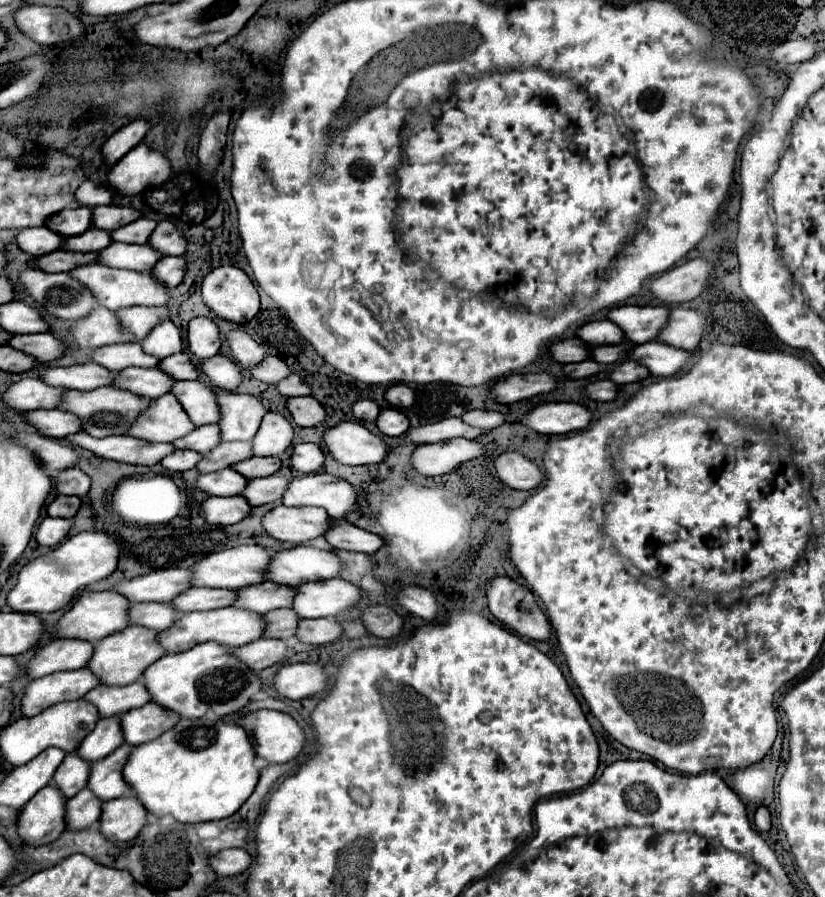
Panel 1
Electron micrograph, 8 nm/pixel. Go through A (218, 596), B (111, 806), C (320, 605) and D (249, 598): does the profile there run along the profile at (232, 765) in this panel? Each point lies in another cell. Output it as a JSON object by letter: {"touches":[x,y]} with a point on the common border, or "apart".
{"A":"apart","B":{"touches":[142,803]},"C":"apart","D":"apart"}

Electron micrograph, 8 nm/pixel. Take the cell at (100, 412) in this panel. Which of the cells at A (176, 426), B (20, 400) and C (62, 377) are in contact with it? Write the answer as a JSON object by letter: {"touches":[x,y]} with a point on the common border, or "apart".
{"A":{"touches":[138,416]},"B":{"touches":[62,397]},"C":{"touches":[91,389]}}

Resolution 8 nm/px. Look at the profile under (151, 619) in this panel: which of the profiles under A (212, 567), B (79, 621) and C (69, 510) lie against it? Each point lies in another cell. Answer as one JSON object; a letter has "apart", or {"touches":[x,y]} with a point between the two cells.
{"A":"apart","B":{"touches":[127,614]},"C":"apart"}

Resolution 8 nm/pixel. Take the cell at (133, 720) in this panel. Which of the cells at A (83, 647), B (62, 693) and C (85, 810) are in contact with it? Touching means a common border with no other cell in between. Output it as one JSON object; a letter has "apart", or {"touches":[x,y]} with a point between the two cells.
{"A":"apart","B":"apart","C":"apart"}

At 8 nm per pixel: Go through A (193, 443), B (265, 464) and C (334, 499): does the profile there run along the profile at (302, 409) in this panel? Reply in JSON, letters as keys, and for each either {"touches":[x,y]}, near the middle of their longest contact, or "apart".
{"A":"apart","B":"apart","C":"apart"}

